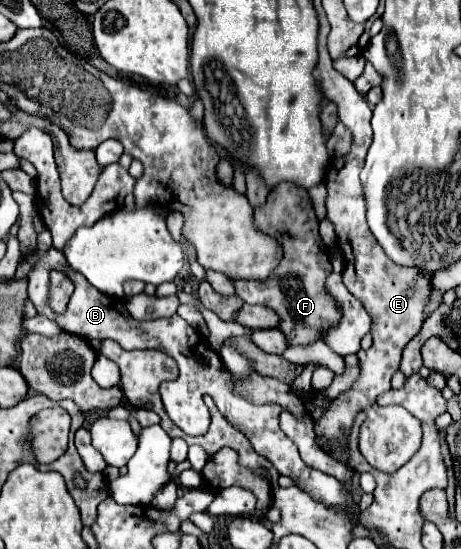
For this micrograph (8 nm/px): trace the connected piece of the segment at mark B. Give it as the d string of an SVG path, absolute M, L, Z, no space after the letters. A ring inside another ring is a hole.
M50 249L46 257L42 257L36 267L28 273L28 297L34 303L36 311L40 315L46 315L48 319L56 321L64 331L80 335L80 337L88 337L88 339L112 339L118 341L124 349L162 349L164 353L168 353L174 361L178 361L179 376L175 381L162 383L160 385L160 395L164 401L164 407L170 415L170 419L188 435L204 435L206 429L209 428L211 417L209 410L206 409L202 395L210 395L216 403L216 407L220 409L220 413L236 427L240 429L248 441L252 443L254 451L260 453L262 457L266 457L280 475L288 475L294 479L294 483L306 491L312 499L328 505L328 507L336 507L336 509L344 509L346 513L358 513L358 507L352 503L352 499L346 495L344 485L326 475L320 473L316 469L310 469L304 465L304 461L300 459L300 453L296 449L296 445L292 445L292 441L282 433L280 425L278 425L278 417L282 407L280 405L254 405L246 399L242 399L240 395L236 395L232 391L232 381L230 375L226 373L220 357L210 351L206 337L198 335L196 329L192 329L180 315L172 315L168 319L158 319L158 321L136 321L128 315L124 301L116 299L116 297L108 297L104 293L100 293L98 289L92 289L92 285L88 285L88 281L84 281L84 275L76 273L74 269L68 271L68 277L74 281L76 289L68 301L68 307L62 315L54 313L48 305L48 295L50 295L50 277L48 273L52 269L56 271L64 271L68 267L68 263L64 261L64 255L58 249Z

